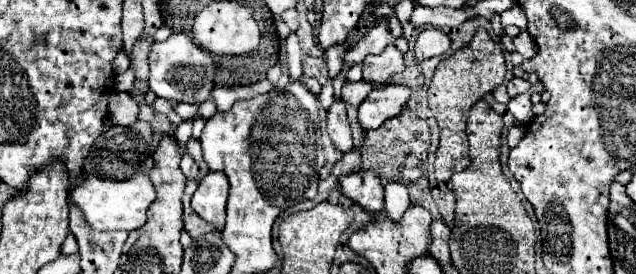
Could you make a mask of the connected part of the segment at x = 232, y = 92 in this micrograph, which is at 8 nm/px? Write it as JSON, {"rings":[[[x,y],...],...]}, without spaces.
{"rings":[[[268,80],[250,84],[250,86],[216,86],[216,84],[214,84],[214,88],[212,88],[212,92],[210,92],[210,98],[216,102],[218,110],[228,110],[230,104],[234,104],[236,100],[252,98],[252,96],[270,92],[272,88],[274,88],[274,86],[272,86]]]}

